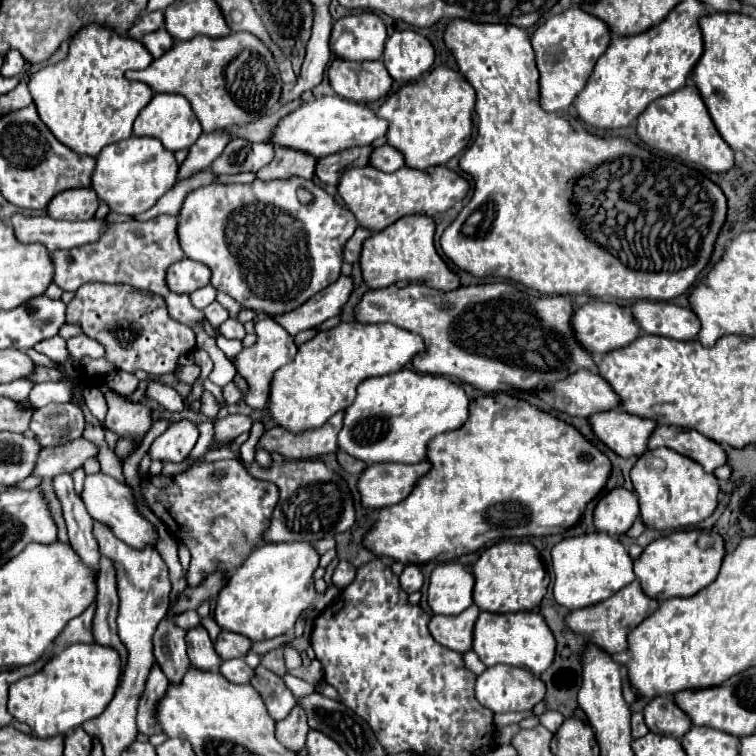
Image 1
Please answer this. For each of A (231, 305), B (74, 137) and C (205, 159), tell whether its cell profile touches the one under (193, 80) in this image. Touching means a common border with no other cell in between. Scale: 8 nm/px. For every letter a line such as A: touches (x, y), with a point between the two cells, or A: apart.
A: apart
B: touches (137, 80)
C: touches (215, 130)

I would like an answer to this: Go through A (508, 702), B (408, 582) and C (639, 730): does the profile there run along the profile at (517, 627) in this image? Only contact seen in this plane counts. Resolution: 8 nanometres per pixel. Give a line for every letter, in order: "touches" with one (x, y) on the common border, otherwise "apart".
A: touches (517, 667)
B: apart
C: apart

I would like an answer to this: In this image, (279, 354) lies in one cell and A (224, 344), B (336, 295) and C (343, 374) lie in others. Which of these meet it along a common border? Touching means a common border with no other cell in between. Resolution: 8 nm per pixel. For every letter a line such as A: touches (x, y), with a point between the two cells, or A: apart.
A: touches (237, 354)
B: touches (282, 327)
C: touches (274, 375)

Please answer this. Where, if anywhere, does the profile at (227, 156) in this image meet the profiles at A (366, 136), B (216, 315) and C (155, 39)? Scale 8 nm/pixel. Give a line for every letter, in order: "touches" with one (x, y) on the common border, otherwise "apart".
A: touches (270, 144)
B: apart
C: apart

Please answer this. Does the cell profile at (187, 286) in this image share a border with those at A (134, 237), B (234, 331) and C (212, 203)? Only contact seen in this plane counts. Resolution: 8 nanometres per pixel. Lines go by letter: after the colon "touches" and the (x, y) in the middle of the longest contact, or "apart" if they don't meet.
A: touches (167, 284)
B: apart
C: touches (201, 263)

